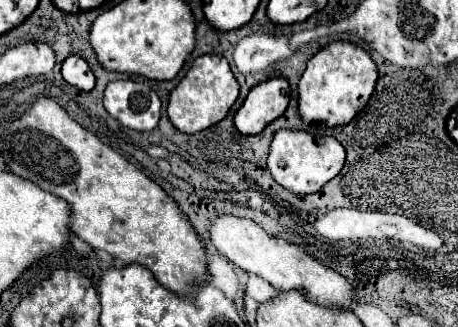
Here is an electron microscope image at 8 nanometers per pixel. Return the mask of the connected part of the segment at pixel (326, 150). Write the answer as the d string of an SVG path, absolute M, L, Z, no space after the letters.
M277 131L271 141L271 153L267 157L267 169L271 177L295 195L317 193L327 181L331 181L345 165L343 145L327 135L313 135L305 131Z

